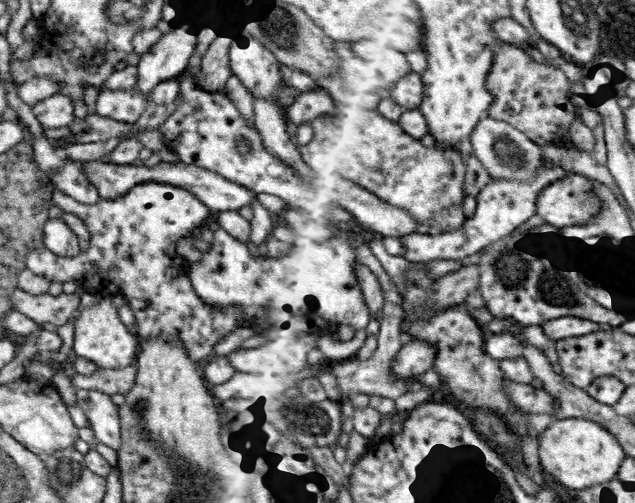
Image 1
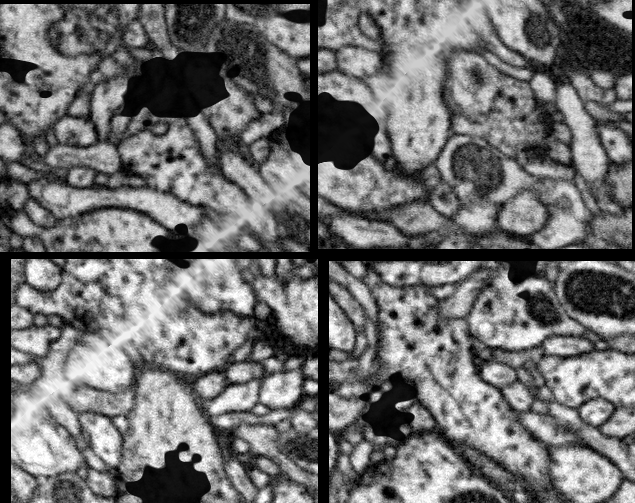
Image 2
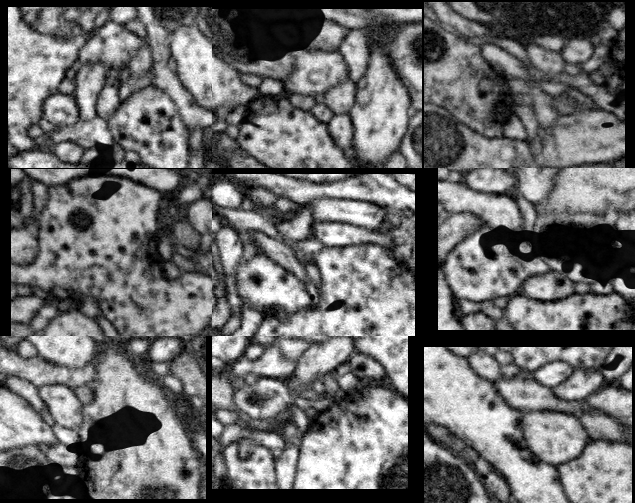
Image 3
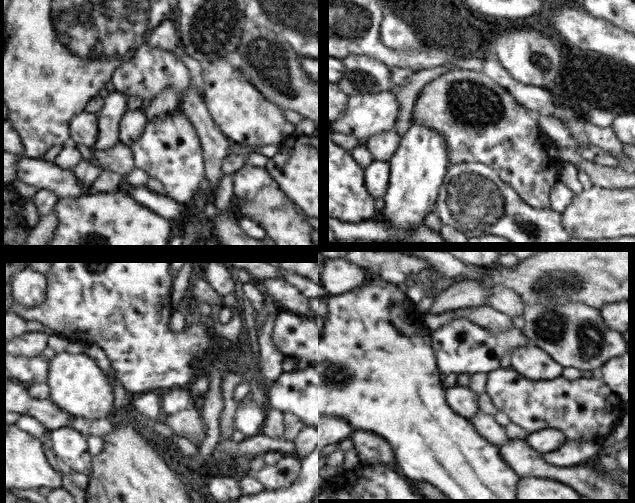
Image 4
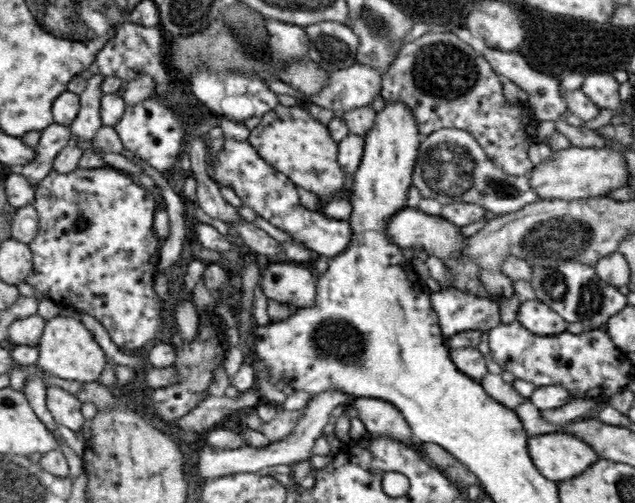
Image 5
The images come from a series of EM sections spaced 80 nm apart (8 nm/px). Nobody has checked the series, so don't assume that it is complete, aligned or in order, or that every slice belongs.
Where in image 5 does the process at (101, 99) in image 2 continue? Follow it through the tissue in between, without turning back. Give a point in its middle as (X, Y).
(86, 127)

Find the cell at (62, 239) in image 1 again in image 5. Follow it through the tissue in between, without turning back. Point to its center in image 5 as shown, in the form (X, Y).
(14, 263)

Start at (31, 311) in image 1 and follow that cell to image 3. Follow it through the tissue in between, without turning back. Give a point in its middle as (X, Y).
(22, 310)

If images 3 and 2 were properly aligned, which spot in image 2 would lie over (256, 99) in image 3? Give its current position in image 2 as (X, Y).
(279, 133)

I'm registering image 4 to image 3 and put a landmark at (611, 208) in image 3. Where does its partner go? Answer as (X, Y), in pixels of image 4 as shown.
(603, 294)

